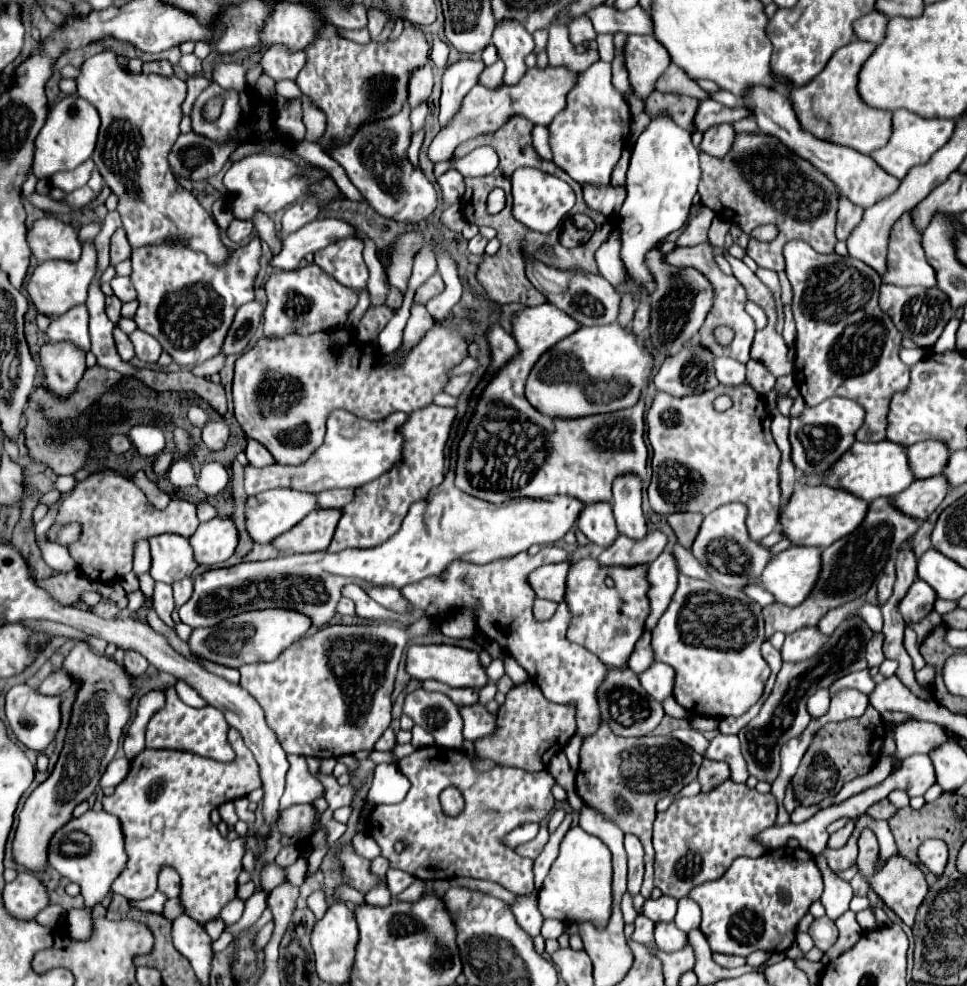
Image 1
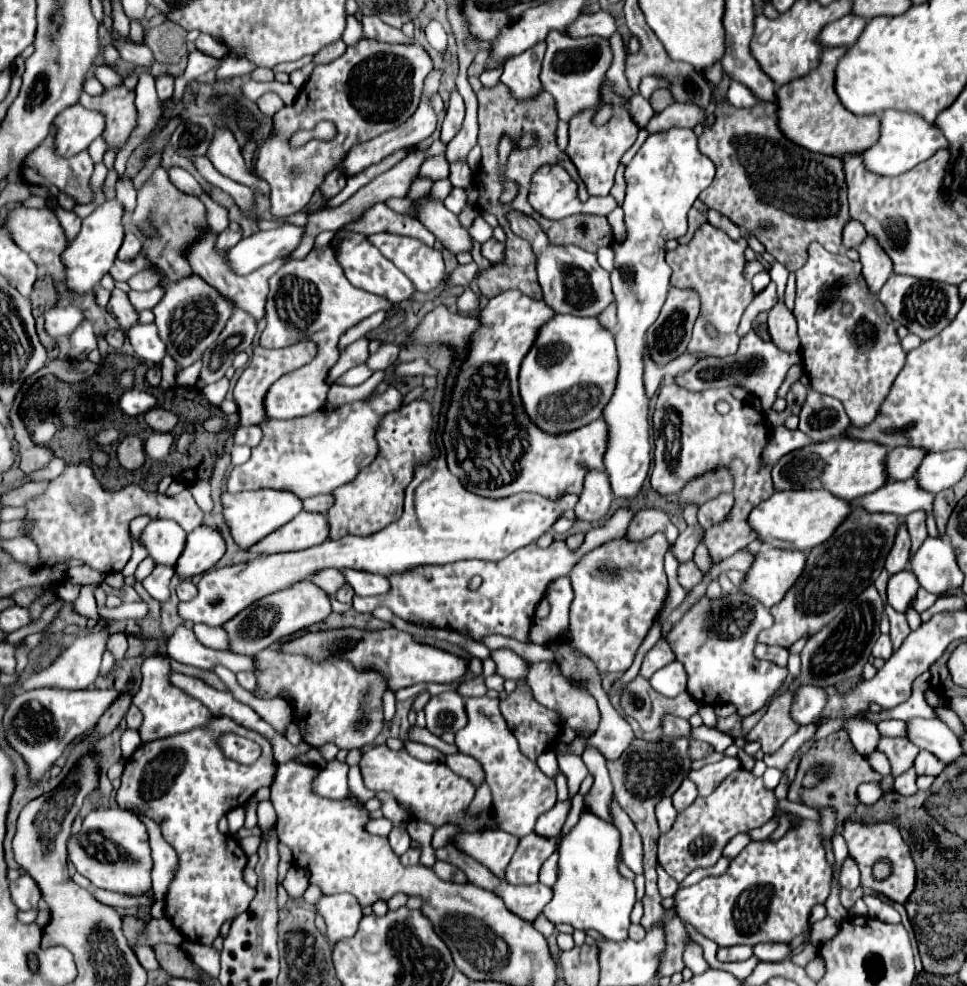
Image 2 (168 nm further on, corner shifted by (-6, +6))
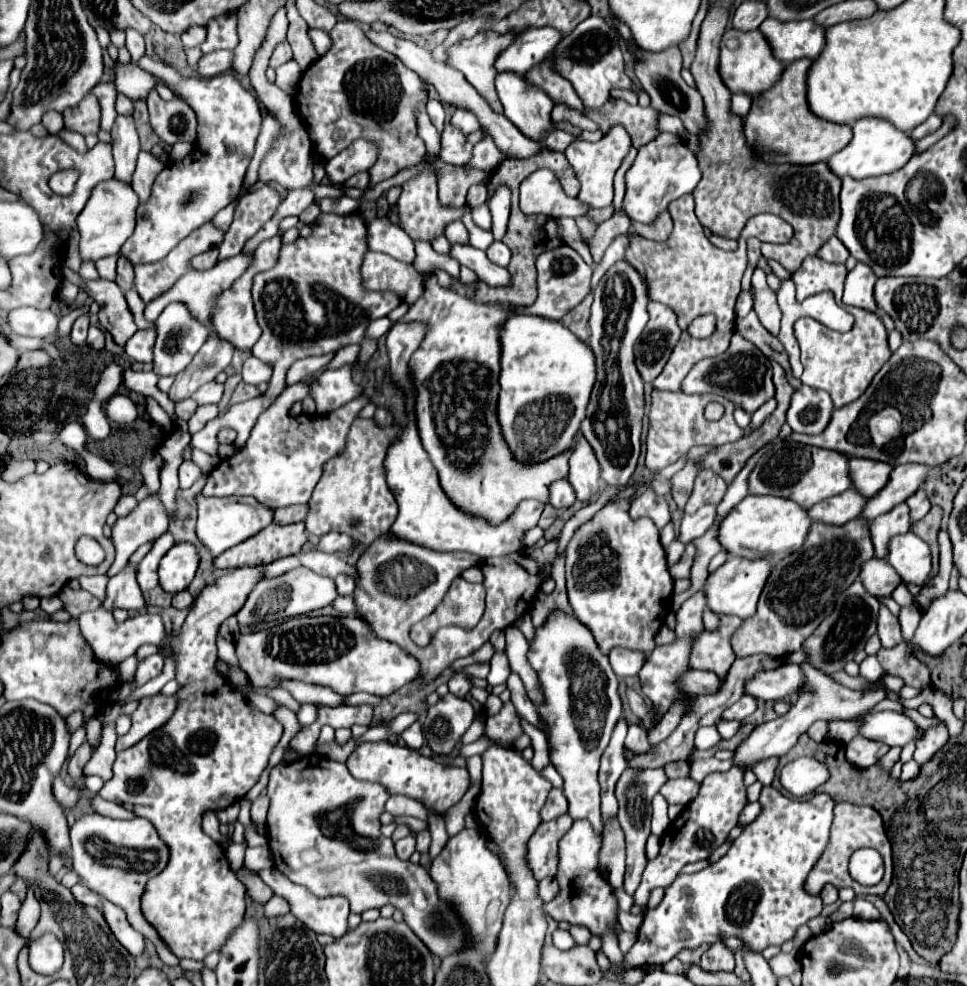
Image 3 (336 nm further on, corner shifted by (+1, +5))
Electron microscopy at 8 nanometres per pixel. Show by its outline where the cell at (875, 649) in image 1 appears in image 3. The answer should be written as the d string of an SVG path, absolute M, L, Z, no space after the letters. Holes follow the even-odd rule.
M900 642L894 648L880 648L880 652L876 654L884 672L898 676L904 680L904 684L914 686L918 690L930 686L930 668L920 662L912 650L908 648L906 642Z

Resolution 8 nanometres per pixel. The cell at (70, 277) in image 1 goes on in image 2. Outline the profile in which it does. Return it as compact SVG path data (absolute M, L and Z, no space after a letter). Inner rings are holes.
M115 199L105 201L89 217L83 219L81 233L73 239L73 243L61 255L61 263L65 267L65 287L67 287L67 291L71 291L75 295L85 295L101 283L105 273L109 273L109 269L113 267L115 255L121 247L121 239L123 239L121 219L123 219L123 211L121 211L121 205Z

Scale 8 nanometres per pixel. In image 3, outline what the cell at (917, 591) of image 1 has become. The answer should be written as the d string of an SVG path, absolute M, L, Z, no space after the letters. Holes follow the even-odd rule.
M870 558L860 566L860 580L864 588L872 596L890 596L892 590L900 584L900 578L894 574L894 568L886 564L886 560L880 558Z

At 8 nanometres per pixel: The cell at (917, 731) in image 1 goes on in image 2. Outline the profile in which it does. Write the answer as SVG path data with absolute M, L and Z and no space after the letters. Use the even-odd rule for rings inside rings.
M899 719L881 721L879 733L883 737L903 737L903 739L907 739L907 721L899 721Z

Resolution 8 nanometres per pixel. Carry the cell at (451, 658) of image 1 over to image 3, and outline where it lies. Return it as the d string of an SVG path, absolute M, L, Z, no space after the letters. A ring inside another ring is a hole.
M352 614L338 618L296 616L270 630L240 634L236 640L236 656L240 668L256 688L278 688L284 680L300 680L306 684L328 686L342 696L352 692L388 696L410 684L418 674L418 662L414 662L412 656L406 656L396 644L374 640L370 628Z

